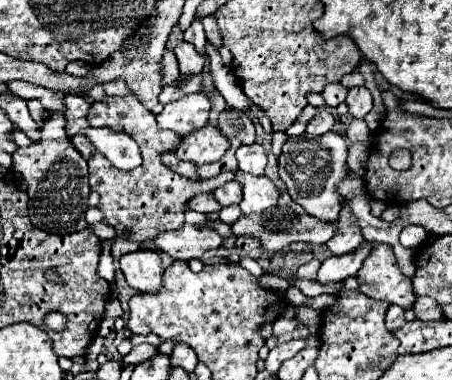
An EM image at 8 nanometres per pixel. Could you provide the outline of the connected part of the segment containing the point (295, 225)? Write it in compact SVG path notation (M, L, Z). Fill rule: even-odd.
M291 203L287 207L273 207L273 209L267 209L263 213L255 213L255 215L241 215L231 225L233 237L241 237L241 235L255 237L261 243L261 247L265 247L269 251L281 251L295 241L307 241L313 245L327 243L335 235L335 231L337 231L337 223L323 223L323 221L313 219L311 215L307 215L303 211L303 207L299 203Z

